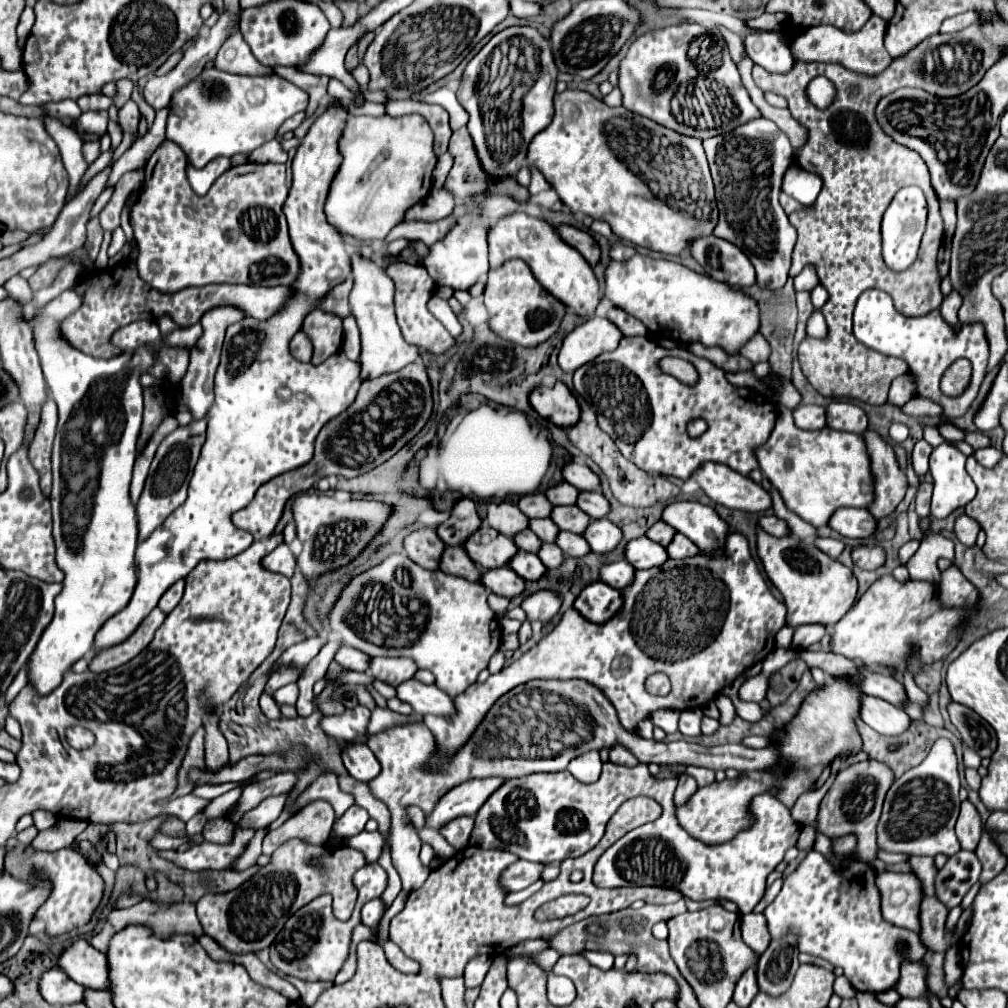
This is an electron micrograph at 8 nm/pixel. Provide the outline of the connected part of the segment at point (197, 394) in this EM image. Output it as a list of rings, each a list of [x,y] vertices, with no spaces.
[[[222,305],[222,307],[214,307],[210,311],[206,311],[202,315],[202,327],[204,327],[204,333],[202,337],[196,341],[196,345],[192,347],[190,351],[190,367],[186,371],[186,377],[182,379],[180,387],[178,387],[178,399],[184,401],[184,405],[188,407],[192,419],[204,419],[214,403],[214,393],[212,393],[212,385],[214,385],[214,373],[216,373],[216,367],[218,367],[218,361],[220,361],[220,349],[222,349],[222,341],[224,341],[224,333],[228,329],[228,325],[232,323],[238,323],[242,319],[246,319],[248,315],[234,307],[234,305]]]

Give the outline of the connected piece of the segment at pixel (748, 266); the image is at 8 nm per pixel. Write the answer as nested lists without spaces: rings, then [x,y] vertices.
[[[714,235],[696,237],[690,241],[690,253],[704,267],[704,271],[718,281],[738,287],[750,287],[756,283],[754,267],[748,257],[726,239]]]

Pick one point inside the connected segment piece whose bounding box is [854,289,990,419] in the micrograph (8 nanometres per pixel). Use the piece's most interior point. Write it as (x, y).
(928, 344)

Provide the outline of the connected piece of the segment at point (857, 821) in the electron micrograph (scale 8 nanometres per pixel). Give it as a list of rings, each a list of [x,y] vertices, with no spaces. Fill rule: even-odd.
[[[866,759],[860,763],[854,763],[842,771],[838,771],[832,787],[824,795],[820,803],[820,813],[818,813],[818,829],[832,837],[842,837],[846,833],[854,833],[858,837],[858,847],[856,847],[856,857],[862,861],[874,861],[878,847],[876,847],[876,825],[880,819],[884,795],[894,783],[894,771],[876,761],[876,759]]]

